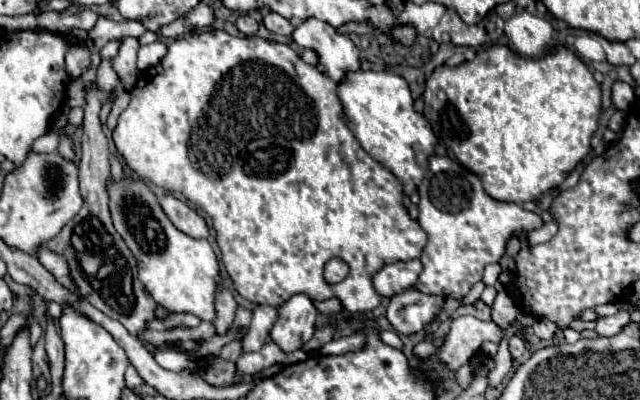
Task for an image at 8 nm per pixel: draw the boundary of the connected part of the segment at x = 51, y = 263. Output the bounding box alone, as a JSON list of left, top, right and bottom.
[38,248,76,290]

